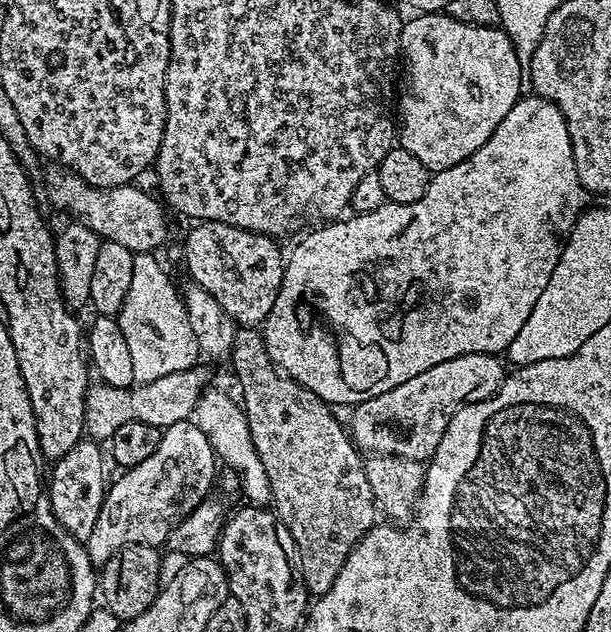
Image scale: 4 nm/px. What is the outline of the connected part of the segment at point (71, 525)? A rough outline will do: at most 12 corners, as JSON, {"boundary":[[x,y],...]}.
{"boundary":[[93,439],[53,463],[48,502],[87,543],[106,489]]}

